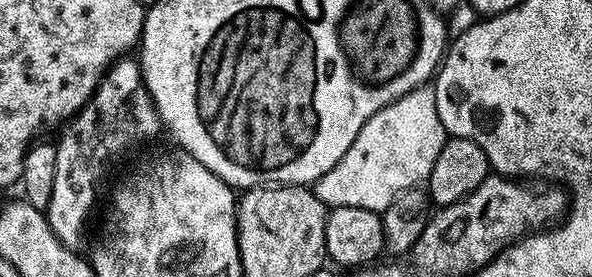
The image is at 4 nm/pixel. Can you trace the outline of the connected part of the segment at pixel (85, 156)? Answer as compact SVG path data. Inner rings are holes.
M122 57L105 72L101 82L93 91L93 96L85 102L85 106L60 128L61 136L55 139L57 152L55 153L55 185L51 185L51 201L45 207L45 219L55 237L65 247L79 248L85 239L85 226L89 223L89 214L97 203L97 186L105 175L105 170L116 161L120 155L128 153L132 147L153 139L157 134L162 134L163 124L157 107L153 104L151 93L145 88L141 79L141 65L136 58Z

